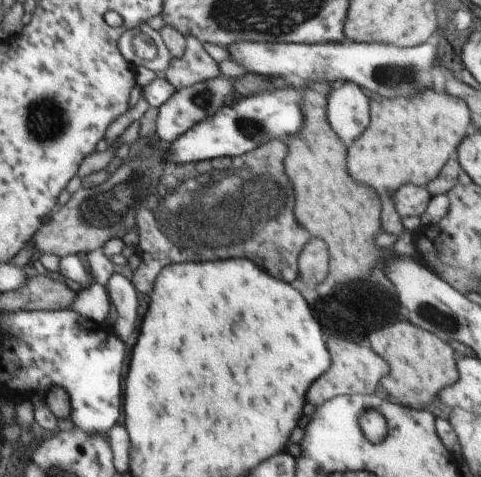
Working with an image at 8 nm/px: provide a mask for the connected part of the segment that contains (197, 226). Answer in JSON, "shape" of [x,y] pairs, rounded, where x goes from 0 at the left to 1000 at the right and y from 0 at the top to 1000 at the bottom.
{"shape":[[[559,291],[541,308],[501,327],[457,329],[401,344],[372,344],[349,354],[349,367],[322,379],[301,423],[285,442],[289,509],[283,528],[293,541],[291,562],[279,568],[270,589],[287,614],[312,618],[324,585],[337,572],[341,556],[387,551],[387,547],[424,547],[432,543],[486,543],[495,535],[495,509],[507,509],[511,539],[520,539],[545,568],[561,568],[599,593],[620,581],[620,543],[630,518],[647,499],[647,488],[617,465],[607,428],[611,403],[605,379],[593,365],[588,338],[597,323],[597,304],[586,291]]]}

